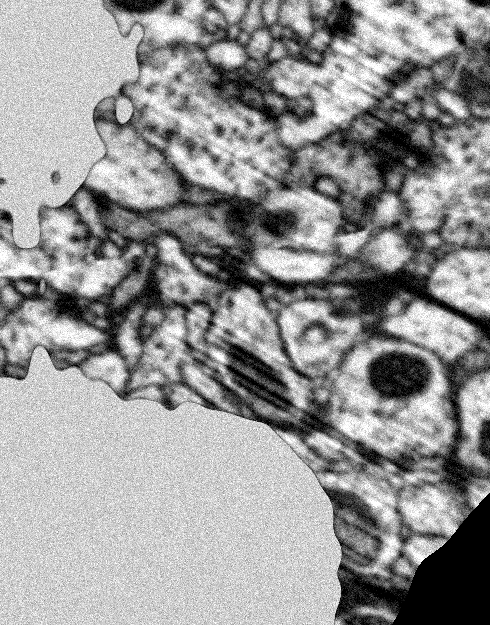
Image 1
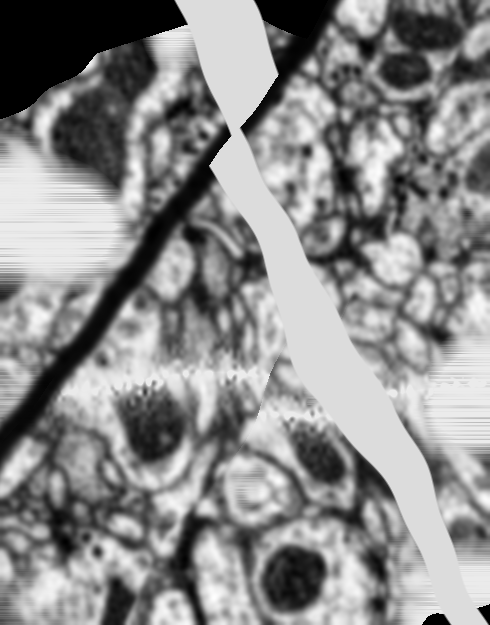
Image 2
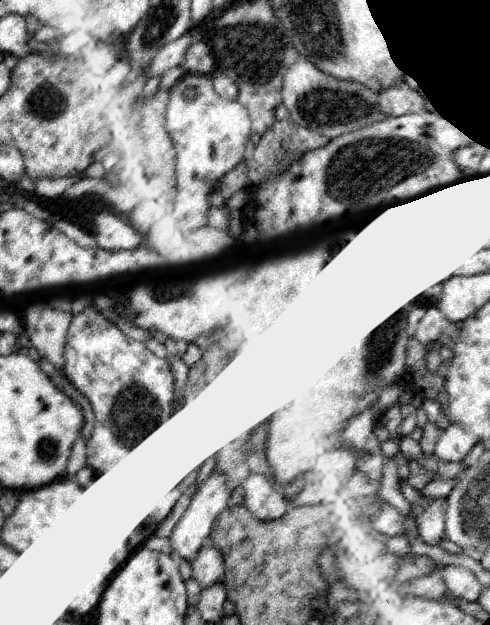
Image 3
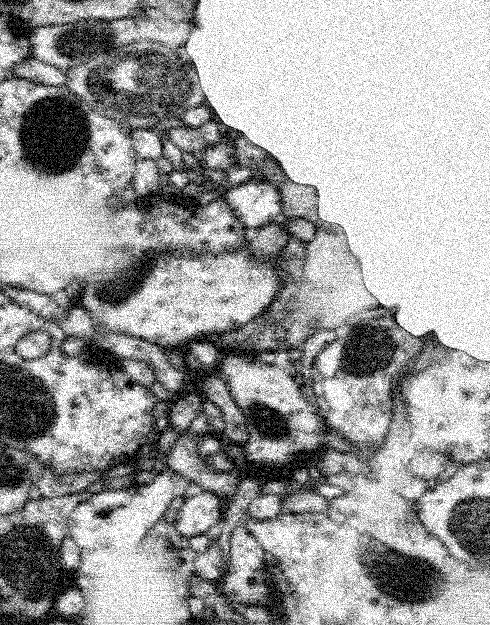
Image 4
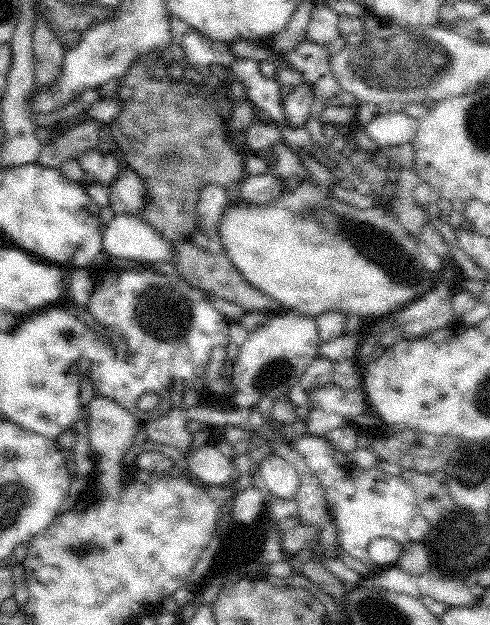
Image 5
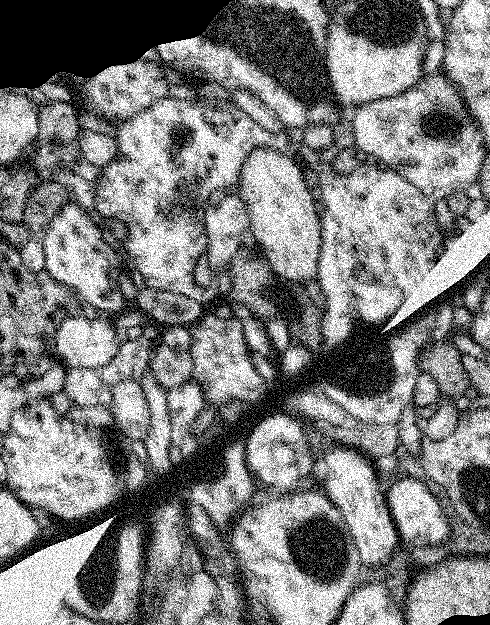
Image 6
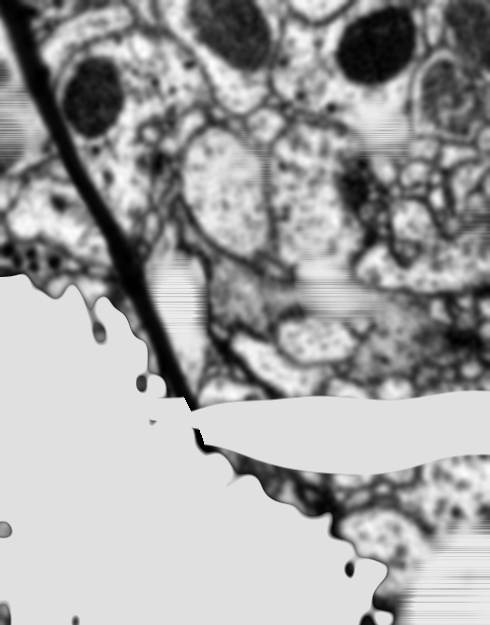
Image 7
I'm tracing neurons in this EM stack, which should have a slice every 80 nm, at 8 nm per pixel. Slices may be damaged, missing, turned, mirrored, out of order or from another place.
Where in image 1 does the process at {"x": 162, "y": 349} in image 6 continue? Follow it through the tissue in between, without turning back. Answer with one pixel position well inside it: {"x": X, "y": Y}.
{"x": 166, "y": 352}

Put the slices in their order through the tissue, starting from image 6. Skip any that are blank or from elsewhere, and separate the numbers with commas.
6, 2, 1, 7, 4, 3, 5

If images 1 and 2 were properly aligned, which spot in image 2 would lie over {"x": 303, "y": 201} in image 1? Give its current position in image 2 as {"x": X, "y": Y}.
{"x": 126, "y": 447}

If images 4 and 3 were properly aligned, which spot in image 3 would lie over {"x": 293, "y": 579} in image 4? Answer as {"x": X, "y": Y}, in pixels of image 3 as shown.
{"x": 55, "y": 244}

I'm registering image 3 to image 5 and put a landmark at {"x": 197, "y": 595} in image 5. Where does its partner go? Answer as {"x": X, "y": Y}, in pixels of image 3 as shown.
{"x": 29, "y": 196}

